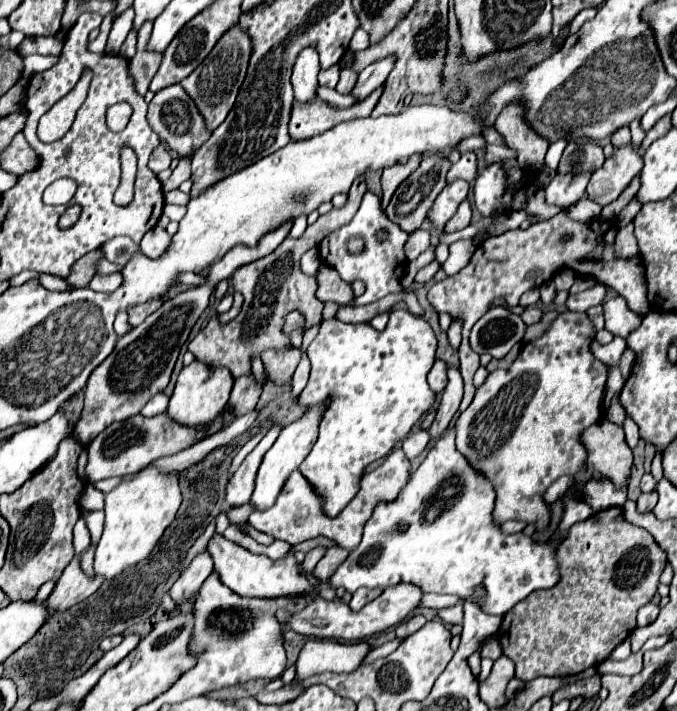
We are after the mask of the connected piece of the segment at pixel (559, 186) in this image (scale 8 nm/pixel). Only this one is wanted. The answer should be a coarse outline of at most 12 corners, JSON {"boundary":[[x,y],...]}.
{"boundary":[[592,173],[556,175],[546,201],[568,207],[586,195]]}

